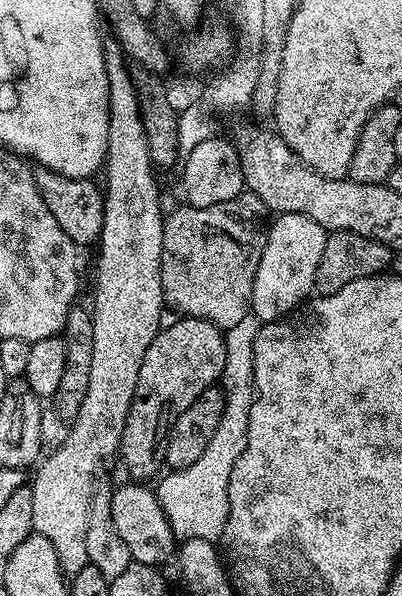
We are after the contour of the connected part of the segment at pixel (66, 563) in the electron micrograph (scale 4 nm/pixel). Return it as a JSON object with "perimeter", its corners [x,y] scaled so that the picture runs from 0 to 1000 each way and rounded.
{"perimeter":[[[261,62],[259,99],[274,141],[274,221],[264,228],[254,287],[259,367],[236,421],[239,495],[224,512],[234,544],[224,644],[214,644],[214,671],[204,671],[194,705],[184,705],[184,725],[174,725],[144,758],[117,763],[87,784],[90,804],[75,809],[85,891],[134,913],[164,966],[204,960],[204,953],[224,948],[214,933],[214,879],[229,827],[244,814],[239,794],[259,775],[291,767],[303,718],[313,718],[313,691],[323,691],[323,671],[333,671],[333,644],[343,644],[343,617],[353,617],[353,597],[363,597],[373,570],[383,570],[403,550],[398,532],[413,527],[398,461],[413,359],[398,354],[398,312],[378,294],[383,280],[348,183],[343,139],[286,62]]]}

